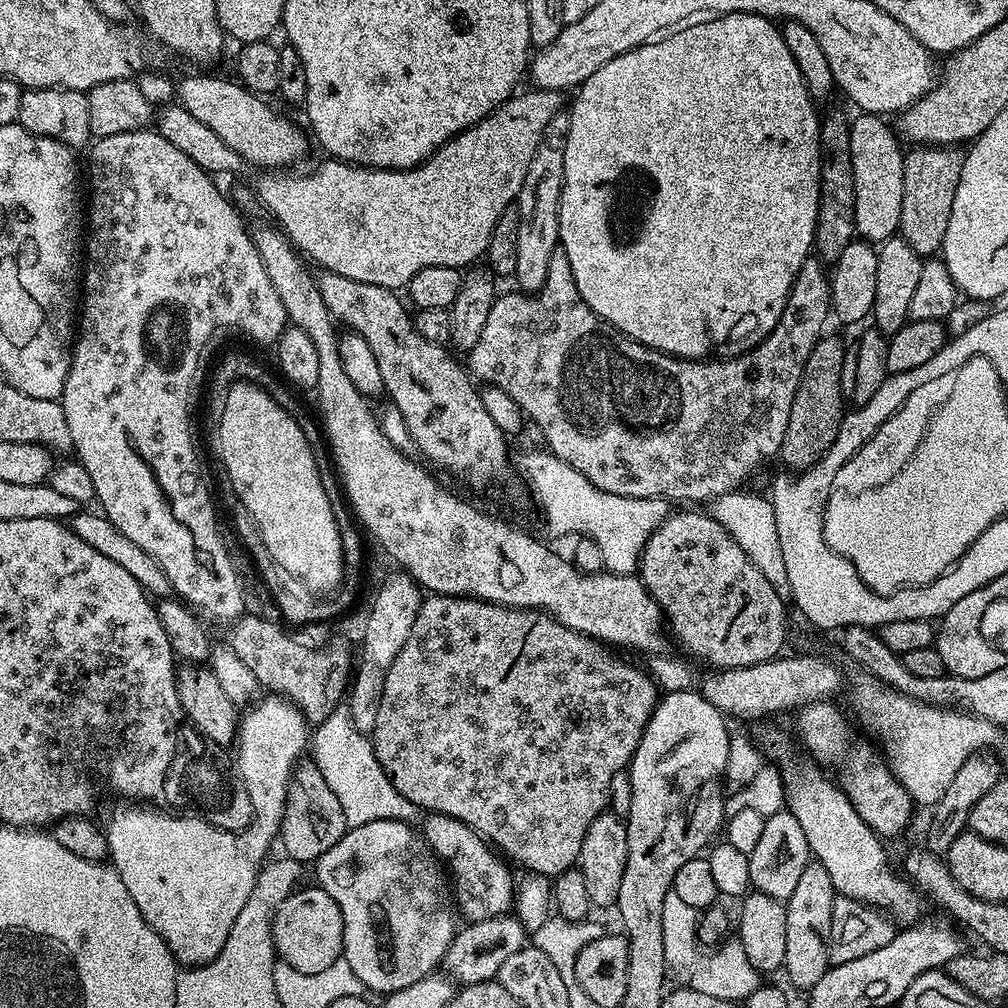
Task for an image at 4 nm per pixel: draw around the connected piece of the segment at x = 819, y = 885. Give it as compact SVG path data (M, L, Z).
M810 862L786 901L786 958L782 972L788 975L789 982L796 988L811 990L818 978L829 970L828 939L837 895L836 887L830 882L830 874L826 874L820 863Z

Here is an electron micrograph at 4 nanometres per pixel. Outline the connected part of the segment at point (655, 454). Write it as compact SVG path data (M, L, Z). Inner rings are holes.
M557 246L554 254L550 254L550 270L546 270L546 282L534 294L525 294L519 290L511 290L505 294L497 295L495 302L492 303L490 310L490 318L486 318L486 326L482 326L482 338L478 338L478 342L474 342L474 346L467 353L468 360L466 359L467 367L470 369L471 375L477 381L483 382L485 385L493 388L500 388L506 394L510 394L510 398L514 398L514 402L518 402L518 406L524 412L525 417L529 421L532 420L538 427L544 431L544 440L546 443L547 451L551 452L553 456L557 456L562 462L566 462L570 466L574 466L574 470L578 470L578 474L582 474L590 482L594 482L596 486L603 492L610 492L612 494L622 494L630 498L650 498L651 500L667 500L675 502L675 500L693 500L693 505L700 506L705 502L711 502L717 496L725 496L728 492L734 492L745 487L744 479L747 476L752 476L760 467L763 466L767 460L776 460L780 454L780 447L782 446L782 438L786 438L786 426L790 422L790 406L794 406L794 394L798 390L798 382L802 378L802 370L806 366L806 358L810 358L810 350L814 350L814 346L820 341L820 337L825 335L826 328L824 323L827 322L828 316L830 320L830 309L832 306L832 286L830 283L830 272L826 267L825 261L821 260L819 256L813 254L806 258L806 262L802 262L802 270L798 270L798 278L792 283L790 290L790 298L786 302L786 306L782 310L782 318L778 318L778 326L774 326L774 330L769 334L761 344L754 346L751 352L744 352L741 356L730 356L727 358L705 358L703 360L681 360L678 356L667 356L665 352L654 350L650 346L640 344L637 340L631 340L626 333L620 332L612 324L606 323L598 314L594 314L594 310L590 310L590 306L586 306L586 302L582 298L582 294L578 294L578 286L574 282L574 274L570 270L570 258L566 258L564 249Z

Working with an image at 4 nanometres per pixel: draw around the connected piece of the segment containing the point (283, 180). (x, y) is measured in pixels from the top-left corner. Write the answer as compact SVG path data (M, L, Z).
M521 91L519 94L509 96L506 103L498 105L486 118L482 118L477 124L471 124L470 127L458 133L453 140L444 143L433 156L429 156L427 160L423 160L421 164L416 164L412 168L364 168L361 164L347 164L345 160L335 158L324 158L321 164L313 166L312 172L269 168L255 173L257 175L256 184L254 183L256 199L261 205L265 204L268 207L273 218L280 223L279 229L313 265L321 264L319 267L323 271L342 274L344 278L354 278L354 282L370 282L374 286L400 290L411 282L414 274L418 274L418 270L426 270L426 266L467 269L467 264L474 263L479 256L481 259L487 253L490 234L494 234L494 225L498 223L498 218L502 218L504 211L517 203L522 190L522 182L526 182L526 170L530 170L530 158L534 158L534 150L538 150L546 126L550 126L550 118L554 118L554 114L562 110L561 93L531 91L524 93Z

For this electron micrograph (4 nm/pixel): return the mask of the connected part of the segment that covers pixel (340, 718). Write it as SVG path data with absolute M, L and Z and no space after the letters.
M337 706L321 724L315 725L310 752L313 752L311 755L318 770L322 770L322 778L326 778L330 790L334 790L338 803L342 805L342 814L346 814L349 828L379 820L408 822L413 819L412 815L417 815L416 805L392 785L386 770L382 770L371 739L360 732L358 726L354 726L347 707Z

